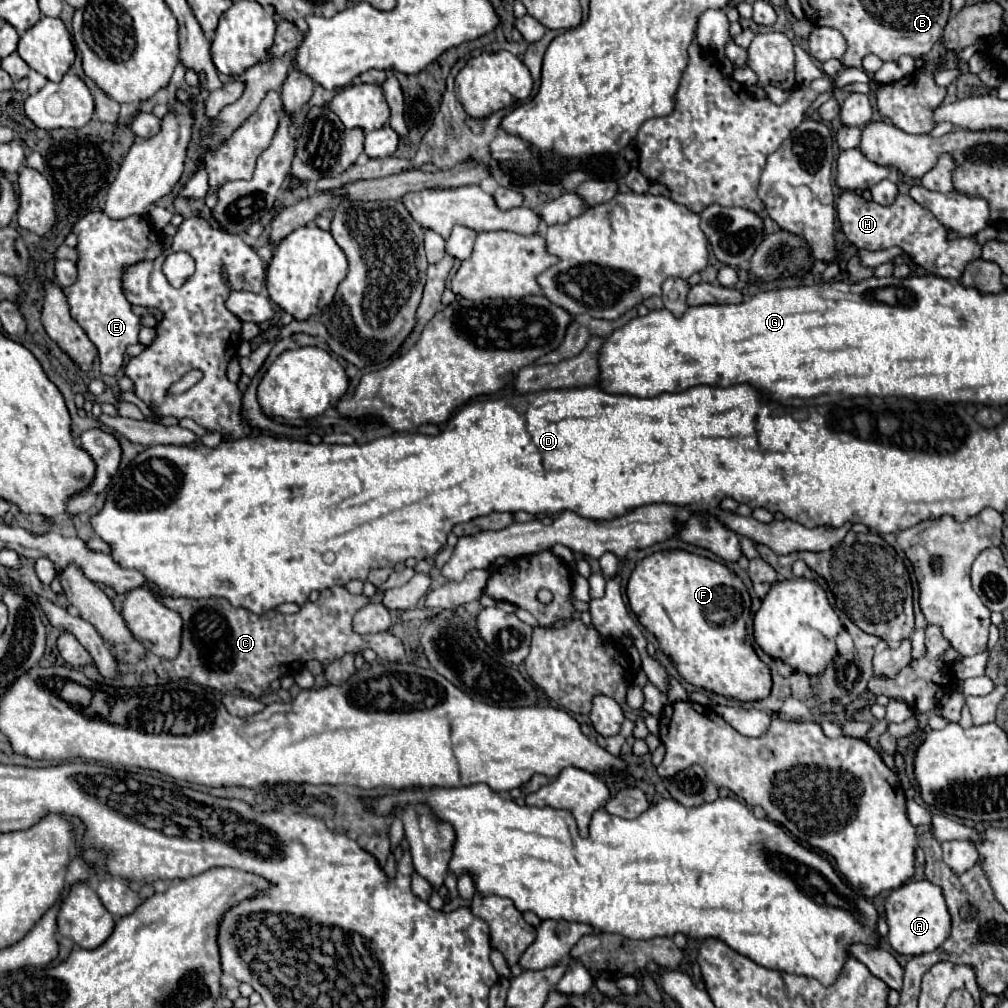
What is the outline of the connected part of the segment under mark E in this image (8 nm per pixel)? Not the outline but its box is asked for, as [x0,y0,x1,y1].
[63,207,163,375]

